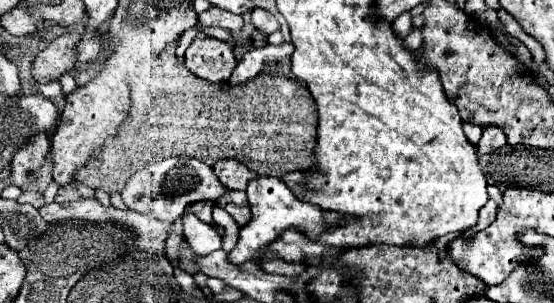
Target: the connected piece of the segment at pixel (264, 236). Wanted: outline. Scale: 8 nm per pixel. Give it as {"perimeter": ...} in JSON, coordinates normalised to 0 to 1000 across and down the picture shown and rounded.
{"perimeter":[[[468,578],[460,591],[449,597],[446,624],[446,670],[453,683],[453,729],[435,756],[431,769],[431,795],[424,809],[424,822],[410,842],[413,868],[421,875],[435,875],[442,868],[446,855],[457,848],[457,835],[464,835],[471,815],[478,815],[482,802],[496,795],[514,756],[522,749],[532,749],[547,769],[554,769],[554,782],[569,789],[576,782],[590,743],[597,736],[608,736],[612,729],[612,710],[608,703],[587,703],[579,696],[576,683],[569,677],[558,677],[558,670],[547,670],[547,663],[536,663],[536,650],[525,637],[525,624],[511,604],[507,584],[493,584],[493,578]]]}

